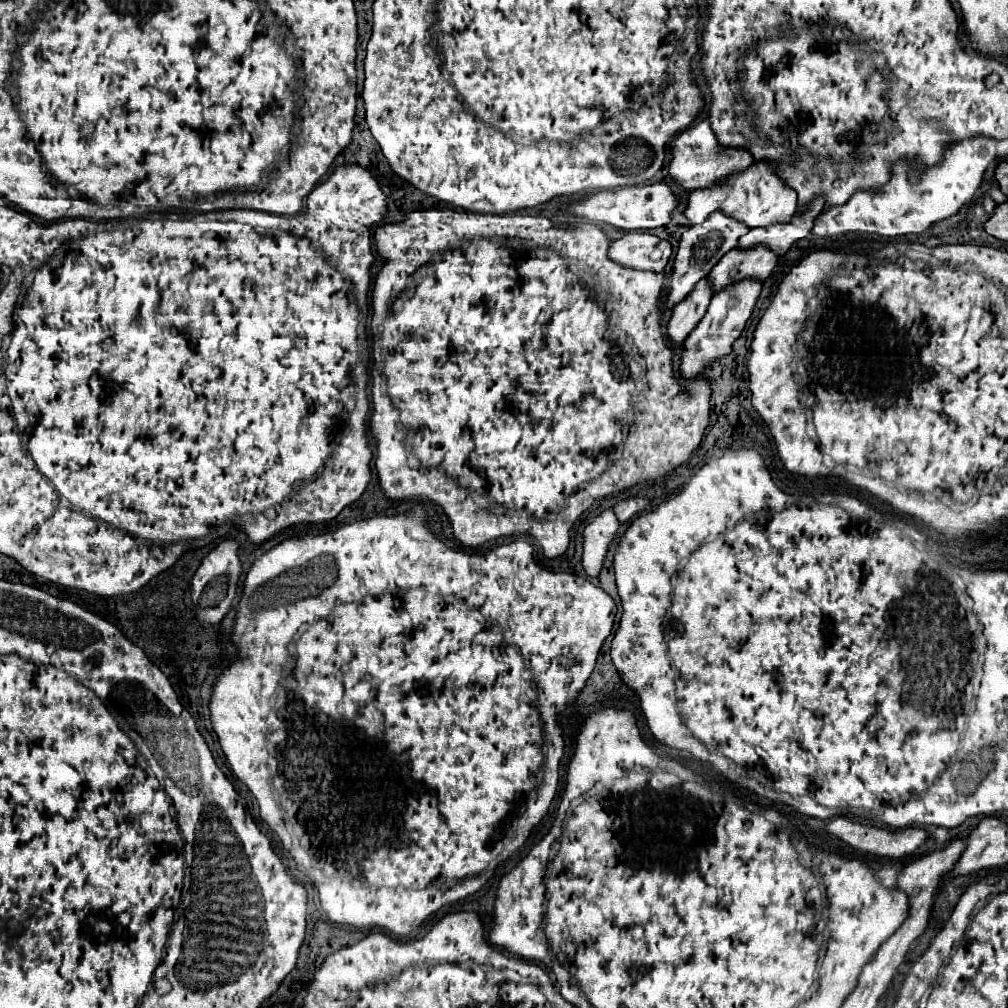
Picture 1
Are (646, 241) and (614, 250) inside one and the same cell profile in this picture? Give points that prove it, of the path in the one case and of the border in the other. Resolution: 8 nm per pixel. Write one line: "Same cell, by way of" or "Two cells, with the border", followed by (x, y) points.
Same cell, by way of (618, 249)

